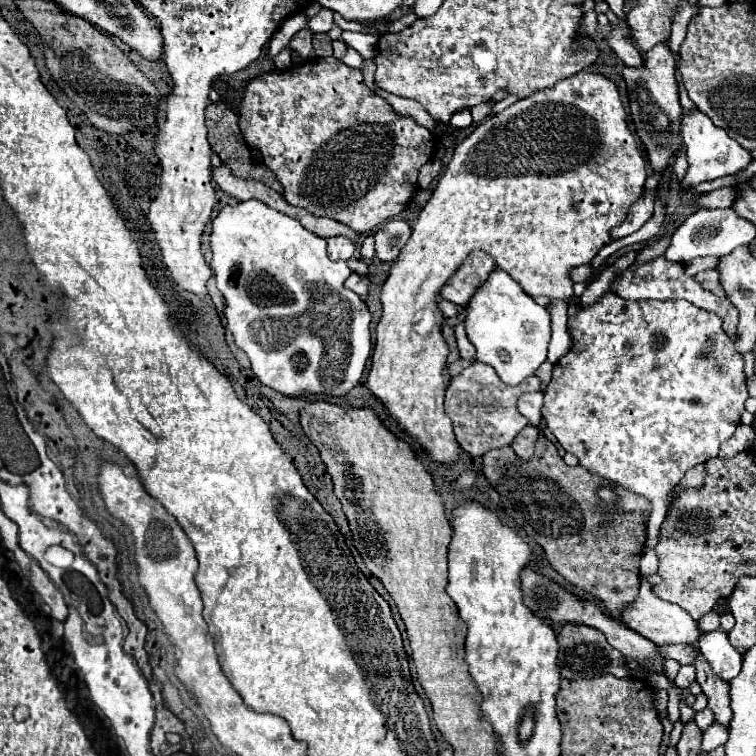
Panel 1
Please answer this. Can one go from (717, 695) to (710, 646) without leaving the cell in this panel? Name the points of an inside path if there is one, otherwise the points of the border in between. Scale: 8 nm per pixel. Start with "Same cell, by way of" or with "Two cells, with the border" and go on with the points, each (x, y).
Two cells, with the border (698, 649), (711, 665), (713, 672), (728, 683)

